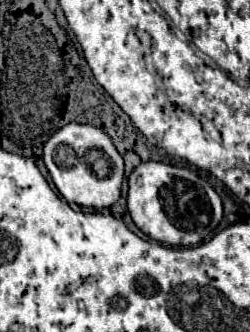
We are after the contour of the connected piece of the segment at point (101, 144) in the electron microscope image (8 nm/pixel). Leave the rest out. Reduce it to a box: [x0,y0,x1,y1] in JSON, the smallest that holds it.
[44,123,124,209]

